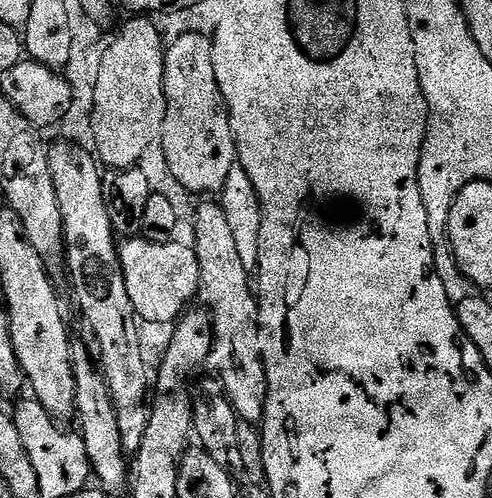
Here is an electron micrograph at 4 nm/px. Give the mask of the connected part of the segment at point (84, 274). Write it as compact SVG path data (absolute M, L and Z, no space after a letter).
M71 144L59 145L48 150L48 163L54 180L54 192L58 192L58 204L62 208L66 270L67 273L72 273L72 290L76 293L76 300L100 344L100 356L104 360L102 370L108 379L112 403L118 416L118 432L122 436L122 448L125 454L135 456L142 448L142 440L146 440L146 428L150 424L152 415L150 370L148 374L148 362L144 359L143 348L140 347L140 330L136 327L138 325L136 309L130 301L130 292L126 290L126 276L120 263L118 235L112 228L112 217L104 195L104 174L101 163L89 151Z

